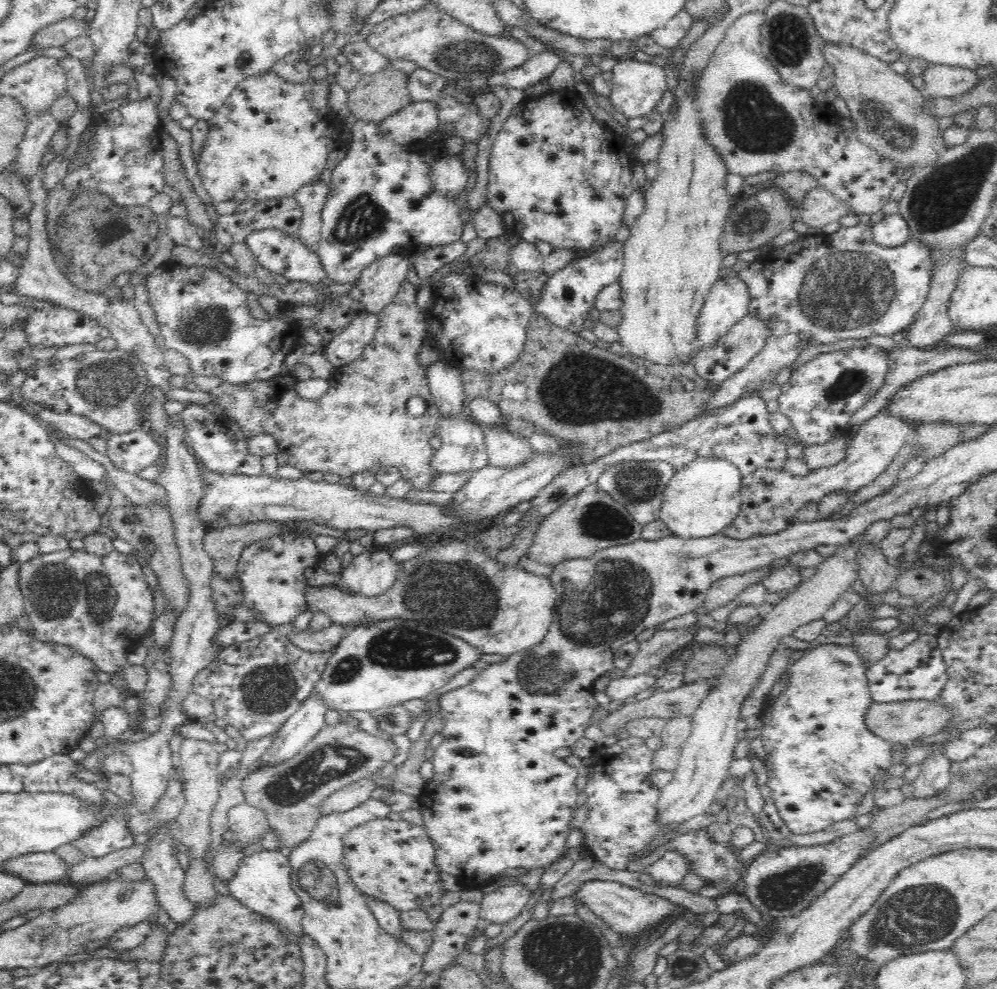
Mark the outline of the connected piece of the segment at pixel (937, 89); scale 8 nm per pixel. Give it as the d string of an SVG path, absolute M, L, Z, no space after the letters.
M929 64L923 73L924 95L927 99L953 98L970 93L981 82L971 69Z

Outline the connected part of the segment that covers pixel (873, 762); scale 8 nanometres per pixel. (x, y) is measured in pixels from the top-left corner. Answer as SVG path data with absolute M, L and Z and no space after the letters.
M830 643L806 650L804 654L802 654L802 658L796 660L791 666L788 666L787 674L789 674L789 679L787 680L786 690L780 692L771 705L764 704L765 707L759 714L763 725L756 735L758 735L763 742L763 747L766 752L765 766L767 766L768 776L766 784L772 791L772 799L774 799L780 817L793 834L812 834L812 832L818 832L818 830L824 830L824 828L832 826L834 822L853 820L855 812L864 799L864 796L867 792L870 792L870 786L874 784L874 778L880 776L880 774L890 768L890 763L892 762L892 743L872 733L872 731L868 729L868 725L864 722L864 716L866 716L866 712L868 712L868 708L870 708L870 704L873 702L870 689L868 688L866 670L864 661L862 661L862 658L860 658L860 655L857 654L857 651L852 645L842 646L842 644Z

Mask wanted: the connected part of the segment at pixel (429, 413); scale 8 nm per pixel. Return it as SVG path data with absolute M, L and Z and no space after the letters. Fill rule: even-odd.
M407 279L402 282L394 300L378 314L379 325L372 342L358 360L334 368L327 379L328 392L322 398L304 400L293 388L297 382L296 377L283 373L268 380L256 380L236 386L222 381L219 387L208 392L214 396L212 403L224 408L226 416L236 420L246 438L270 433L278 441L278 451L288 455L288 464L302 472L323 472L352 477L358 472L376 473L381 466L396 466L401 472L401 477L411 483L411 489L429 490L429 482L438 475L430 466L435 451L430 446L430 438L436 434L436 422L441 414L426 381L426 367L418 363L420 350L428 344L428 325L425 313L418 308L417 292L418 289ZM275 382L285 385L285 390L276 390ZM412 396L420 396L427 402L427 408L420 416L414 417L406 411L406 402Z

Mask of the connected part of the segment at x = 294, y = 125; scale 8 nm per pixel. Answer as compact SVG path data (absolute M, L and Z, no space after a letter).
M270 71L245 79L226 100L212 120L208 121L208 142L196 158L198 175L213 203L227 200L257 200L288 198L295 196L300 188L319 179L330 151L334 150L338 130L334 130L334 114L331 111L328 89L335 83L334 76L327 76L322 83L307 82L292 84Z

